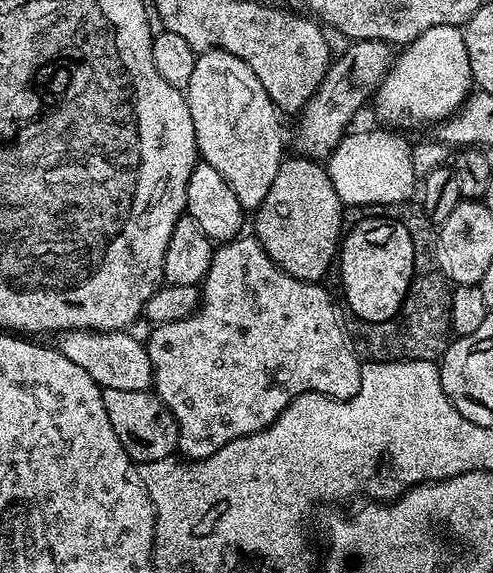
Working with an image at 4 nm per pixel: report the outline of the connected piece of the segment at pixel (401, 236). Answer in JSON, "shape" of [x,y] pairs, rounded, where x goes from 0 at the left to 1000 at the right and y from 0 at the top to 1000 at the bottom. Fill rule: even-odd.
{"shape":[[[803,380],[728,384],[710,403],[706,398],[698,405],[688,426],[692,501],[700,506],[702,532],[748,564],[787,565],[803,558],[842,478],[838,457],[834,407]]]}

